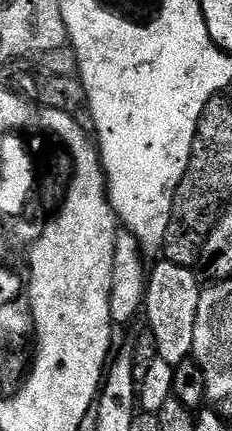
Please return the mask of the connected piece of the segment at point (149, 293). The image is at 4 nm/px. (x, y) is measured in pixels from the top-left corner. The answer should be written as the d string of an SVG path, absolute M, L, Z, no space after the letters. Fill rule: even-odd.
M162 259L160 263L154 268L152 265L145 282L143 316L144 319L149 319L147 328L155 338L159 359L175 365L192 357L195 342L195 318L199 314L199 298L203 288L192 267L173 264L167 259Z

